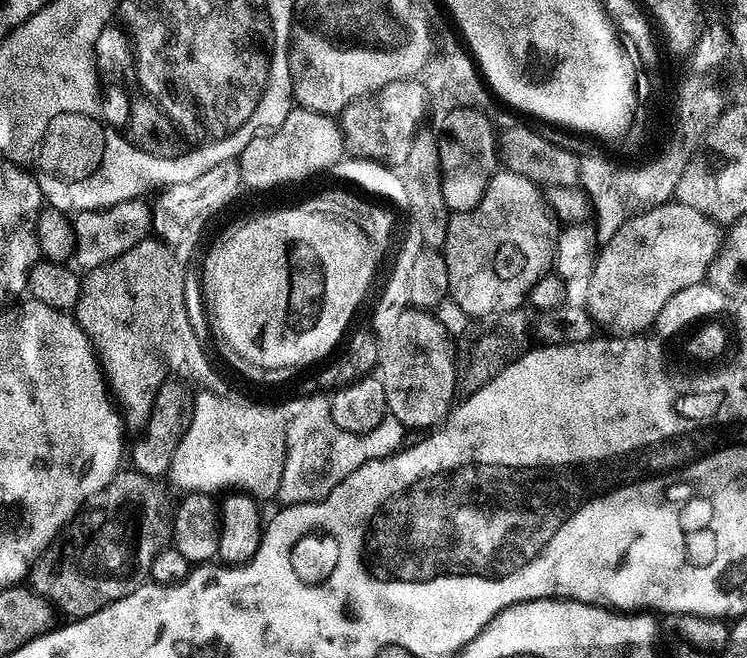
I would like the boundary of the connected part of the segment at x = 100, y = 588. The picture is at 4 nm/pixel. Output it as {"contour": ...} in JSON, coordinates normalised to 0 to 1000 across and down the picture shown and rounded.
{"contour":[[[181,714],[157,717],[141,742],[119,757],[118,764],[96,786],[86,807],[44,857],[40,871],[43,898],[66,912],[91,939],[106,939],[126,933],[137,927],[137,921],[147,921],[147,915],[169,909],[169,903],[179,903],[179,897],[199,886],[206,848],[217,834],[226,831],[230,819],[233,760],[225,755],[224,745],[214,736],[218,734],[210,725]]]}

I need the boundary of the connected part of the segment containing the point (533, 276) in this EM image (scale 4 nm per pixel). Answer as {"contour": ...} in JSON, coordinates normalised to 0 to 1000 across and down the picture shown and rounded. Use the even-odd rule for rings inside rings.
{"contour":[[[667,258],[656,271],[651,283],[651,295],[645,295],[645,307],[631,322],[605,322],[600,330],[600,354],[597,368],[593,374],[594,397],[600,412],[600,447],[604,460],[612,462],[620,471],[622,482],[627,483],[660,483],[668,480],[672,474],[688,473],[707,454],[707,444],[720,429],[720,422],[735,418],[744,392],[744,360],[747,357],[747,336],[739,327],[739,318],[734,315],[734,305],[724,281],[710,277],[710,271],[699,271],[699,264],[688,264],[679,258]]]}

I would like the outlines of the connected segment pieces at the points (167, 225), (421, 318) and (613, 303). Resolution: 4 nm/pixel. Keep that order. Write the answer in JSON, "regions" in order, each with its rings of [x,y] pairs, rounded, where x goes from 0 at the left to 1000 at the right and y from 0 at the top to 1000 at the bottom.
{"regions":[[[[320,242],[292,246],[292,252],[281,252],[276,264],[265,264],[256,277],[229,280],[207,299],[209,310],[206,304],[202,312],[203,353],[221,371],[252,371],[277,343],[278,333],[297,321],[320,292],[324,292]]],[[[542,471],[507,549],[518,631],[533,635],[546,653],[582,652],[600,631],[612,600],[608,517],[594,500],[594,486],[573,471]]],[[[896,307],[880,316],[865,319],[842,328],[831,340],[821,359],[807,366],[802,378],[795,416],[784,433],[787,457],[784,467],[794,494],[810,498],[810,506],[827,511],[849,511],[862,508],[877,494],[886,465],[908,447],[908,441],[918,441],[918,435],[944,430],[948,406],[953,394],[964,381],[967,347],[945,325],[929,319],[929,313],[918,313],[909,307]]]]}

